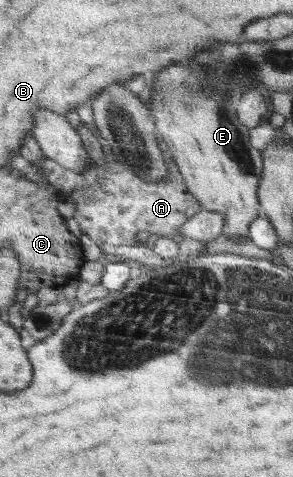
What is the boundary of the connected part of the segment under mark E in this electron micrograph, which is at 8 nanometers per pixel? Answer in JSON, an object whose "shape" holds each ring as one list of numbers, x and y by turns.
{"shape":[[189,61,187,67,183,67,181,63,171,64,155,73,150,93,153,101,148,103,151,104,151,113,155,113,154,118,157,121,159,135,164,143,169,145,169,147,165,145,165,148,175,157,174,164,178,166,189,191,201,202,202,209,224,215,221,234,225,237,231,240,247,238,250,225,256,220,257,211,259,211,257,183,259,183,264,163,261,163,261,153,249,145,249,126,238,117,235,101,229,101,227,95,225,97,219,95,219,91,187,93,187,91,203,91,199,83,203,77,205,77,203,67,195,61]]}

